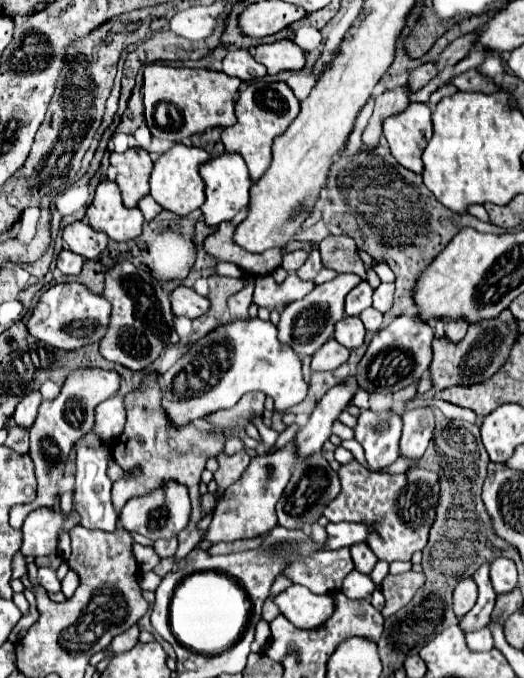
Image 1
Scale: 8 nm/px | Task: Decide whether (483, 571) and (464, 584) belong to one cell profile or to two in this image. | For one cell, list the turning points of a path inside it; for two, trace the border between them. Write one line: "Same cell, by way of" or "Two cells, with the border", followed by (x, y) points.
Two cells, with the border (459, 619), (462, 619), (471, 611), (478, 599), (478, 587), (472, 577)

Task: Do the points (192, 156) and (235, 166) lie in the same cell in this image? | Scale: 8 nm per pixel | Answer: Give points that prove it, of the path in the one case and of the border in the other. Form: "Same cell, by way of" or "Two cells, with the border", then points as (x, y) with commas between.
Two cells, with the border (199, 212), (206, 197), (205, 184), (199, 175), (198, 168), (205, 161), (208, 161), (210, 156)

